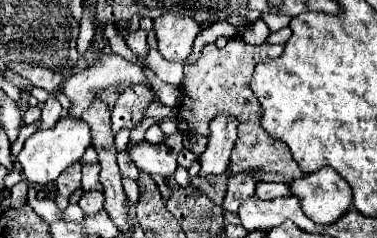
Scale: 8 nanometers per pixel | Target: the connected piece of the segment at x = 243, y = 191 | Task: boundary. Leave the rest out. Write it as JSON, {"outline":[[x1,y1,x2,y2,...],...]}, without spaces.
{"outline":[[238,172,238,174,230,174,228,176,228,188,226,188,226,198,224,198,224,208,230,210,230,212,238,212,238,206,254,196,254,190,256,190,256,180,248,174,248,172]]}

